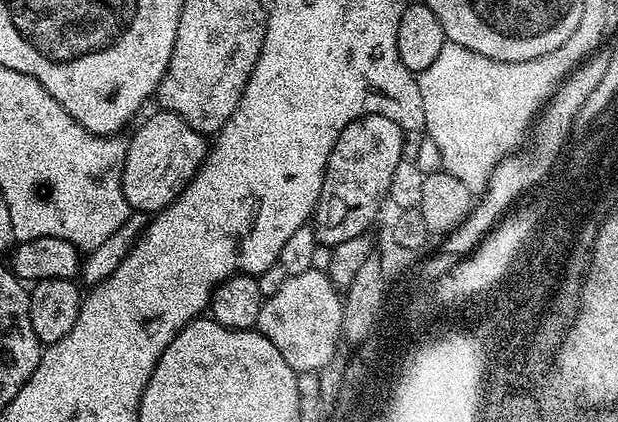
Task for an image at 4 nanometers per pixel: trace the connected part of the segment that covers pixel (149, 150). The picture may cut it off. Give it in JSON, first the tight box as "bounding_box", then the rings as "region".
{"bounding_box":[121,111,209,215],"region":[[[155,111],[152,117],[145,117],[134,126],[135,134],[130,134],[125,155],[125,167],[121,175],[121,187],[125,191],[125,199],[131,205],[132,210],[146,215],[154,215],[160,209],[172,205],[185,191],[185,187],[195,178],[209,152],[209,141],[204,134],[189,127],[189,123],[185,123],[185,119],[181,119],[181,115],[176,113]]]}

